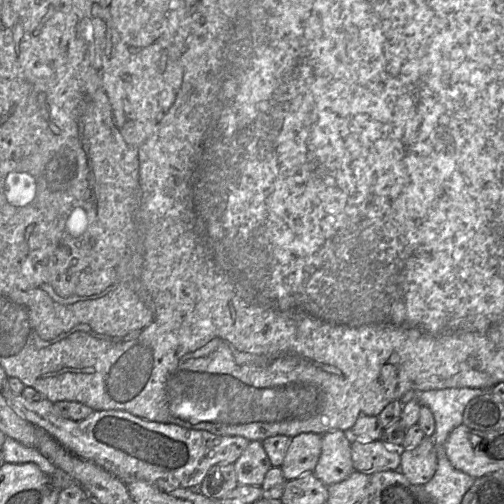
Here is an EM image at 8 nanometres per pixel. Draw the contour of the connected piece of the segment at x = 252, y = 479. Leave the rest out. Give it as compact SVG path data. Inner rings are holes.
M251 441L234 462L238 485L260 487L267 471L272 467L260 441Z

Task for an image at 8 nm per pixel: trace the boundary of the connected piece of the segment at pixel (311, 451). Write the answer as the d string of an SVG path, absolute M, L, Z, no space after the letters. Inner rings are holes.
M302 433L291 439L284 461L280 466L289 481L313 473L321 454L322 435Z

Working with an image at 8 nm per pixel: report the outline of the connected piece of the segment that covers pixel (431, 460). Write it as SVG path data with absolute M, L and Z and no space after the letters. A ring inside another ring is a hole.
M425 438L418 446L400 449L399 471L413 485L423 486L429 482L438 465L433 438Z

